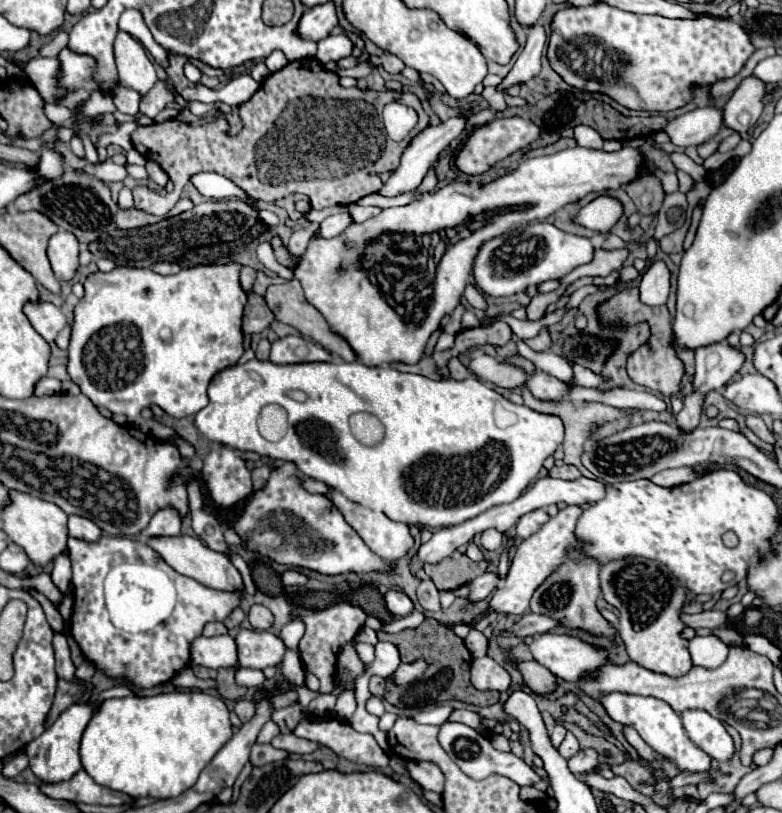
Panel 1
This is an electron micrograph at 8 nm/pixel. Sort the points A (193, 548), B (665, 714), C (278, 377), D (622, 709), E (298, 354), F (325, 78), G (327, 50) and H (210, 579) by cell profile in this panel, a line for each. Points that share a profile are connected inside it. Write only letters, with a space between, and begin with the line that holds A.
A H
B D
C
E
F
G

